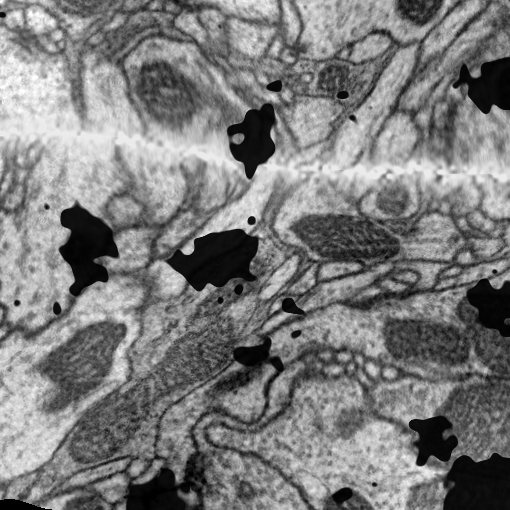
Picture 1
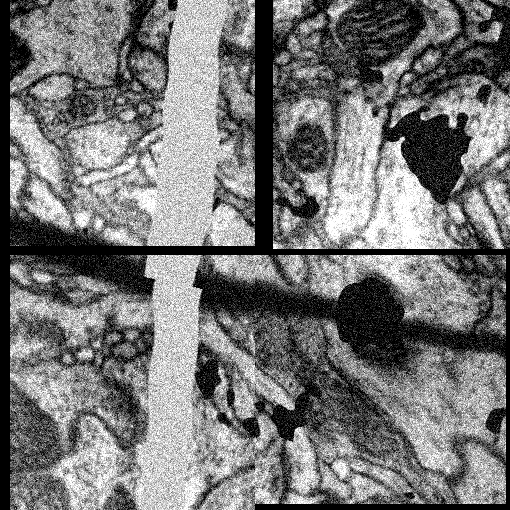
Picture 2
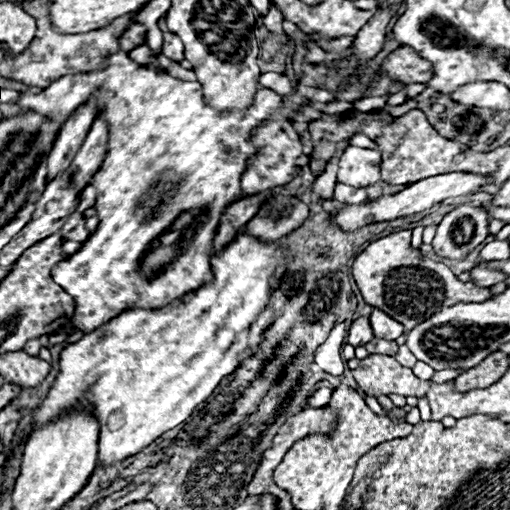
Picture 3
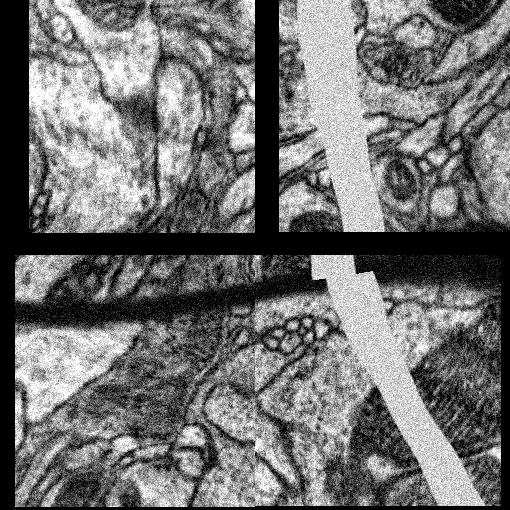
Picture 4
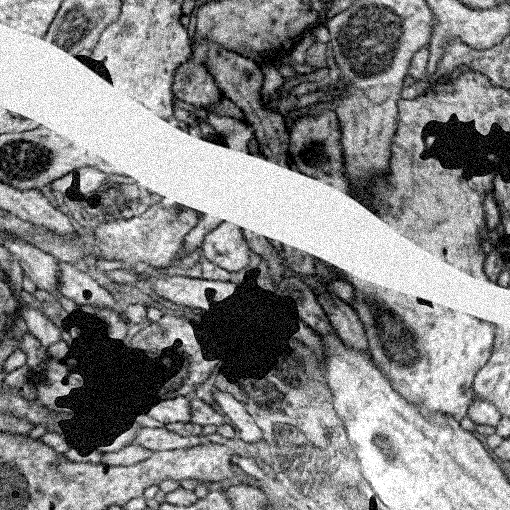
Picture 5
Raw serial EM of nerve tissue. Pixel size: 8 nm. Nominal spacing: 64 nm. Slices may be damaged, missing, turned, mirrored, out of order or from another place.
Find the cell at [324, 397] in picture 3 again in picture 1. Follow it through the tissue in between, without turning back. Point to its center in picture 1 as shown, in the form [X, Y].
[333, 291]

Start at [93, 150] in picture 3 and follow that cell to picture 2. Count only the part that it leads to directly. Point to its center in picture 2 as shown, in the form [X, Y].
[478, 214]

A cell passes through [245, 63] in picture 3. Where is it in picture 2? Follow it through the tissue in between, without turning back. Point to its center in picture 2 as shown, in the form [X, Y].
[377, 33]

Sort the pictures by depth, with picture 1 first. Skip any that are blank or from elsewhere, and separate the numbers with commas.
1, 2, 5, 4, 3

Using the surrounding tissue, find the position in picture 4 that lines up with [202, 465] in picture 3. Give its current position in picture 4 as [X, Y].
[138, 406]

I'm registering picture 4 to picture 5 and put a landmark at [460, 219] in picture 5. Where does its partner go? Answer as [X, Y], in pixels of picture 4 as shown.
[70, 202]

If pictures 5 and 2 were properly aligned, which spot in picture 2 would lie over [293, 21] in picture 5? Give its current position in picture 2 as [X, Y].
[292, 5]

